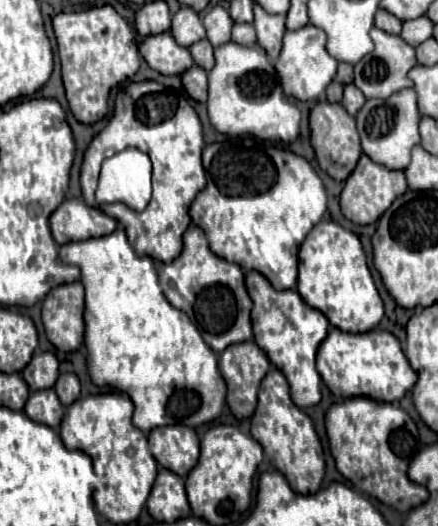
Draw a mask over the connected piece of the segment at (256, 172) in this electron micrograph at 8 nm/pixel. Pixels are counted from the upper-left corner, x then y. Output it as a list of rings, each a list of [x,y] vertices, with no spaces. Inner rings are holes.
[[[256,138],[208,144],[202,152],[202,164],[208,184],[192,202],[190,218],[204,230],[212,252],[244,270],[260,272],[276,290],[296,288],[300,244],[326,212],[326,192],[314,168],[302,156]]]

